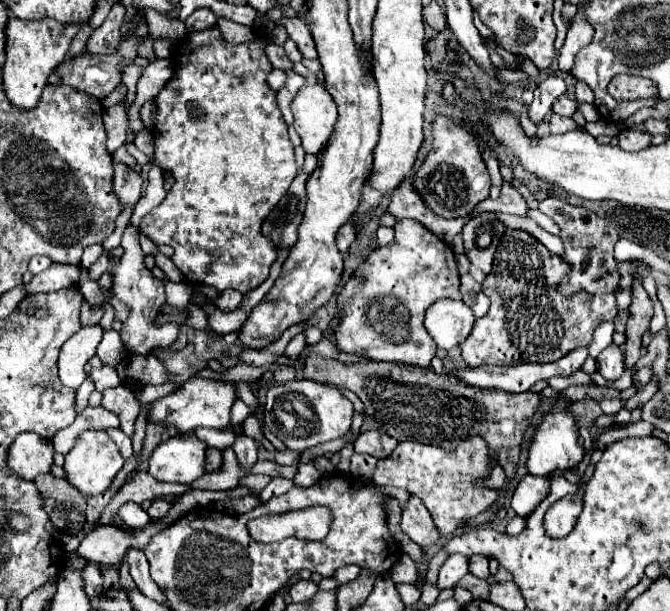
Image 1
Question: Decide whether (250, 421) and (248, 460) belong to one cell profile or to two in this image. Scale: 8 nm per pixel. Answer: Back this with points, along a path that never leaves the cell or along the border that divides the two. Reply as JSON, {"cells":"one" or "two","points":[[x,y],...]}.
{"cells":"two","points":[[243,434],[247,435],[247,437],[251,437],[251,439],[254,439],[257,442],[257,444]]}

